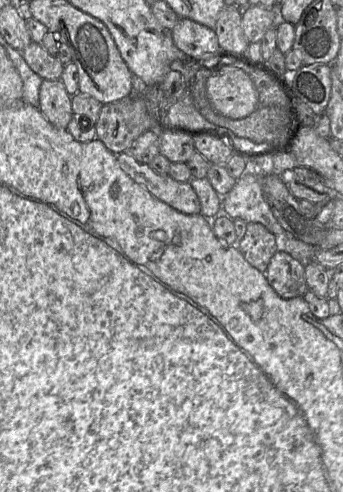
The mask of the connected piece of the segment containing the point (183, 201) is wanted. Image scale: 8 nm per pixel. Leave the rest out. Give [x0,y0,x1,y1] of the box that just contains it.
[116,153,201,214]

